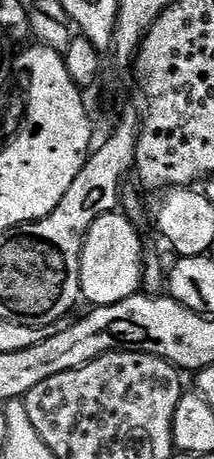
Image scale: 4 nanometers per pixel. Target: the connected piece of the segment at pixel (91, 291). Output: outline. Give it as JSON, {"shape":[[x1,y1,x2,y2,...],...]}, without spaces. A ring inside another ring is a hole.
{"shape":[[122,213,98,215,82,240,82,260,80,261,81,298,94,307,116,305,124,297,132,297,143,290,142,264,144,250,138,229]]}

